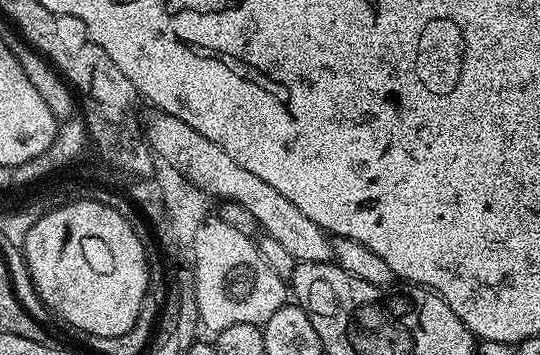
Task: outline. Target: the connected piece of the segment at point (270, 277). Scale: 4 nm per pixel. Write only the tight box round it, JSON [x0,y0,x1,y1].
[190,217,290,333]

